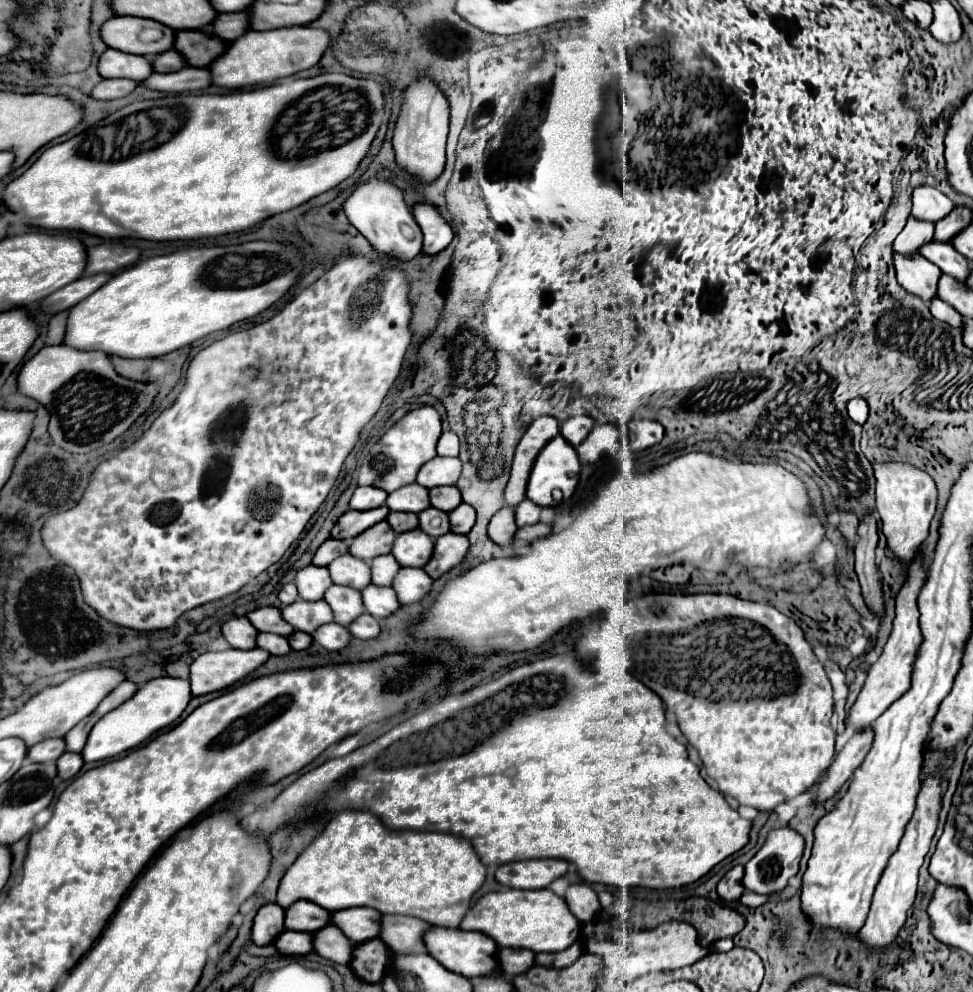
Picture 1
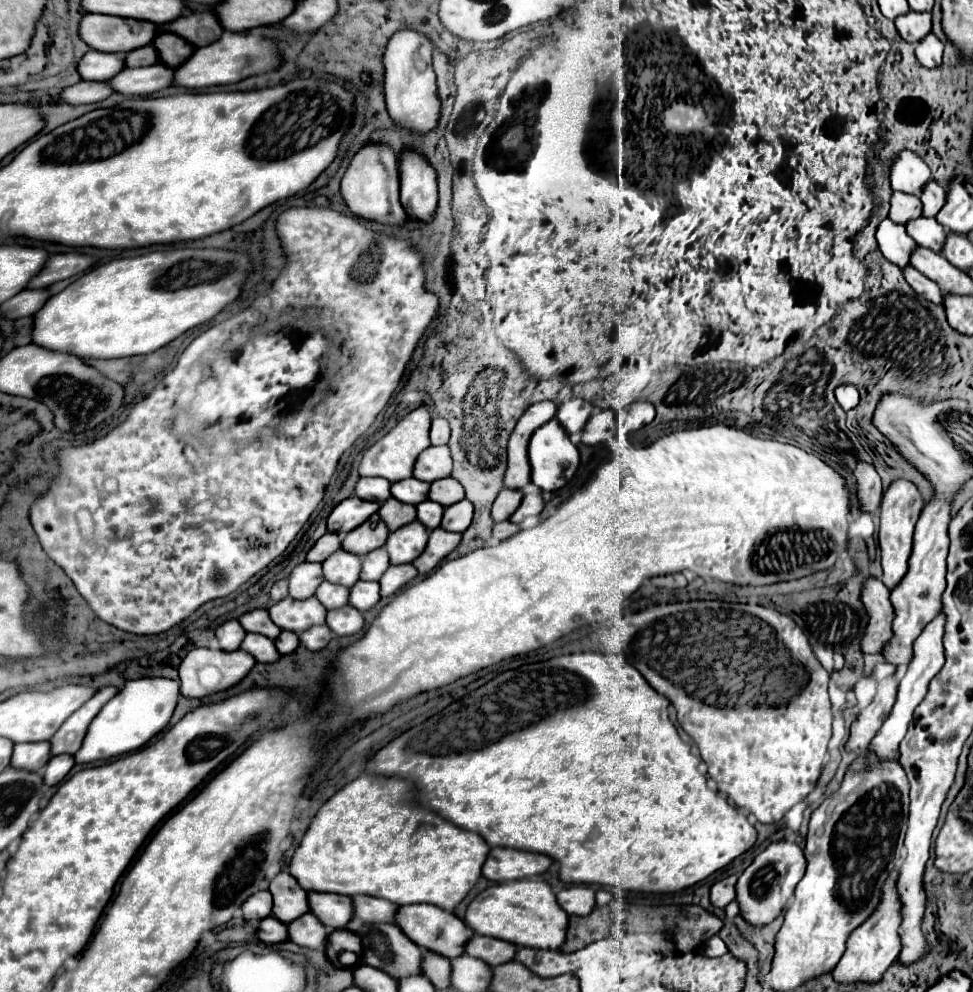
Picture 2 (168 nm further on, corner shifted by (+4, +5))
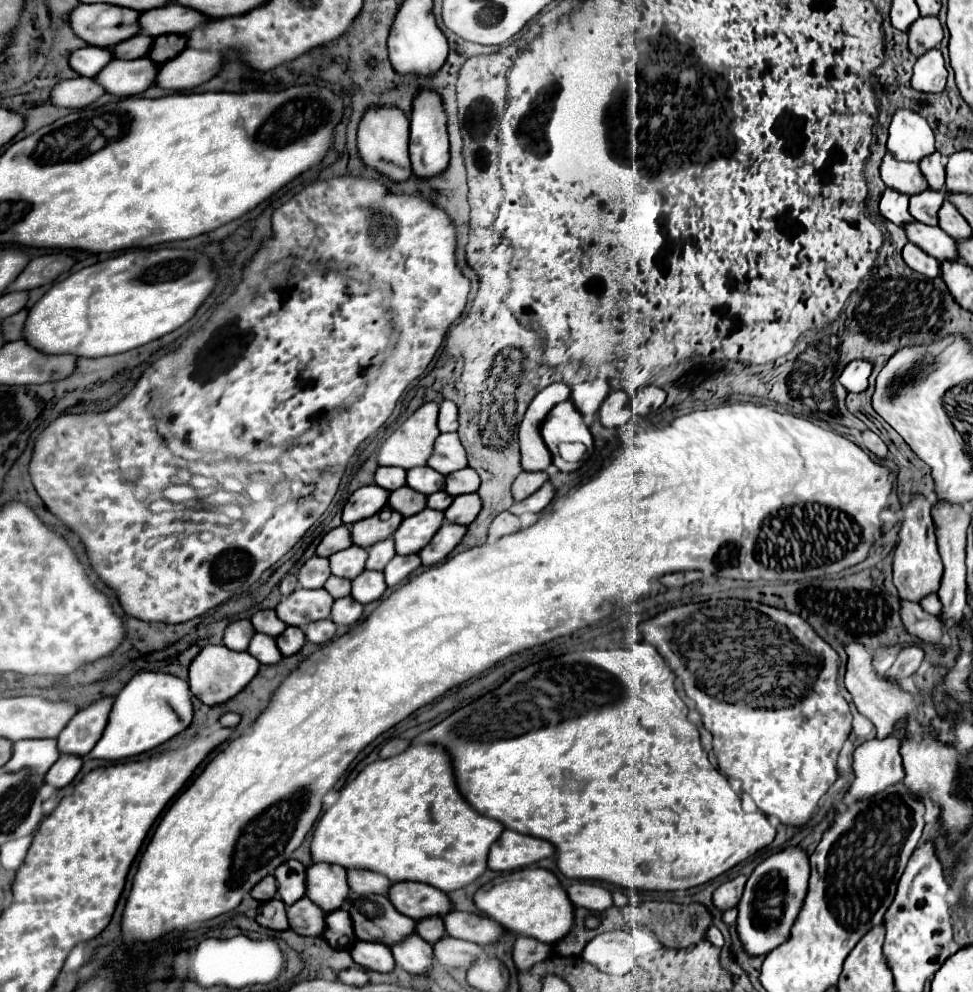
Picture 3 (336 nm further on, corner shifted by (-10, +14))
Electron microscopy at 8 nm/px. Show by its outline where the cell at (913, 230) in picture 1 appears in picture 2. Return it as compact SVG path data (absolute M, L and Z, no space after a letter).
M897 190L891 192L891 208L889 208L889 218L893 222L905 224L911 218L921 216L921 200L913 194L901 194Z

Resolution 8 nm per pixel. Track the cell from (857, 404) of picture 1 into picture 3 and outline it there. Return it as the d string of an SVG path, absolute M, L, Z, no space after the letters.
M851 361L841 373L839 381L849 393L863 393L867 389L867 379L871 375L869 361Z

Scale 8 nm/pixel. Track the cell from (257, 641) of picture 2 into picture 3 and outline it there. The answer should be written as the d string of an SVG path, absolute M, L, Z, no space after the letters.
M255 633L247 651L265 665L277 663L283 657L279 647L277 647L277 639L271 637L271 635L265 635L265 633Z

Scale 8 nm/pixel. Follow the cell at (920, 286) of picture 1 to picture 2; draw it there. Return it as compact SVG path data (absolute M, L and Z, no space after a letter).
M883 218L883 222L877 226L877 242L887 260L897 264L899 268L909 264L909 256L913 252L915 242L905 232L905 226Z

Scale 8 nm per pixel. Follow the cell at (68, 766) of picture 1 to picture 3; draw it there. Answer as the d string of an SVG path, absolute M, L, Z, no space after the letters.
M61 755L53 763L53 767L47 771L45 783L53 785L53 787L65 787L75 779L81 765L83 765L83 759L79 755Z

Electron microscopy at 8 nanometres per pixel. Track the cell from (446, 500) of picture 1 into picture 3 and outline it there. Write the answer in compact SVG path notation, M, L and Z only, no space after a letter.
M465 467L465 469L459 469L451 475L447 475L445 491L451 493L451 497L465 495L465 493L475 493L477 489L479 489L479 475L471 467Z

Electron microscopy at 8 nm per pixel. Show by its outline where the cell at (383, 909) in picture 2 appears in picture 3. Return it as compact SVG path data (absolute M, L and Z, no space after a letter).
M347 873L349 881L351 881L351 891L355 891L357 895L389 895L391 889L391 881L387 881L387 877L379 875L379 873Z

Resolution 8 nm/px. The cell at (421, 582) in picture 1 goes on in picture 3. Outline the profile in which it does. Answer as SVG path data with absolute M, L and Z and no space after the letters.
M395 555L391 559L391 563L387 563L385 567L385 581L389 587L395 587L399 585L405 577L409 577L409 573L413 573L417 567L421 565L421 557L419 555Z

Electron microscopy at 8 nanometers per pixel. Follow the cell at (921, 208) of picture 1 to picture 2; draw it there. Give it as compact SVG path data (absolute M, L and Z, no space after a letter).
M901 150L893 156L889 166L889 182L893 190L907 194L921 194L921 188L931 180L927 164L911 150Z

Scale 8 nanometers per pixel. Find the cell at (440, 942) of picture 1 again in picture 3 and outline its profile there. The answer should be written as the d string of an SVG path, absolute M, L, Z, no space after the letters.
M395 883L391 887L391 903L399 913L421 921L423 917L445 917L453 911L447 893L431 889L431 885L415 883Z

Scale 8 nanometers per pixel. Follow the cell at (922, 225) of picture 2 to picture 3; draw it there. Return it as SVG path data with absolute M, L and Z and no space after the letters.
M931 189L909 199L911 215L925 225L939 225L939 209L945 201L943 193L935 193Z

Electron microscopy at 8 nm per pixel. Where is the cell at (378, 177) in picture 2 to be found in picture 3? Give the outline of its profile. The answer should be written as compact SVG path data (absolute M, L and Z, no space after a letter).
M373 107L369 109L357 131L357 149L359 157L369 169L389 177L395 183L403 183L411 177L411 163L409 163L409 119L403 115L401 109L395 107Z

